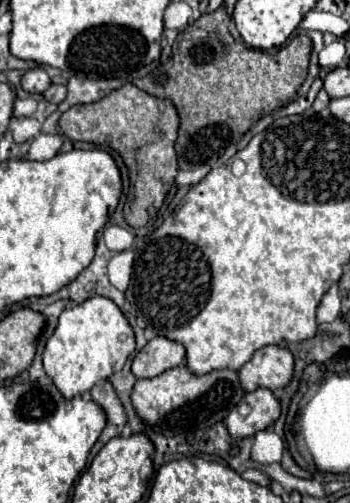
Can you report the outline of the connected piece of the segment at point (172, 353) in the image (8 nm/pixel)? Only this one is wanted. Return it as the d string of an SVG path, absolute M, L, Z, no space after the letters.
M157 336L149 340L141 352L137 352L131 370L137 378L153 378L169 368L185 364L185 358L187 352L179 342Z

